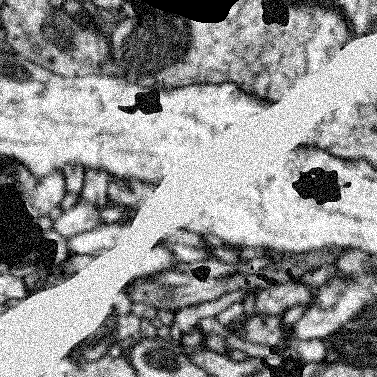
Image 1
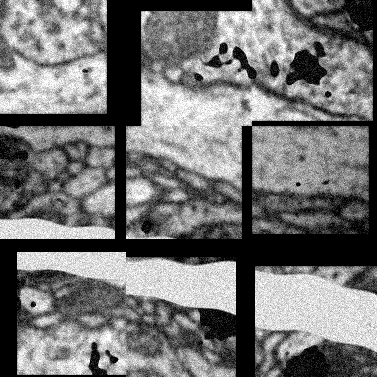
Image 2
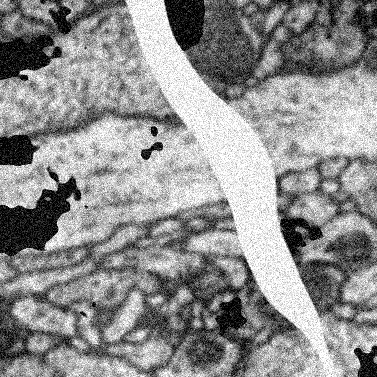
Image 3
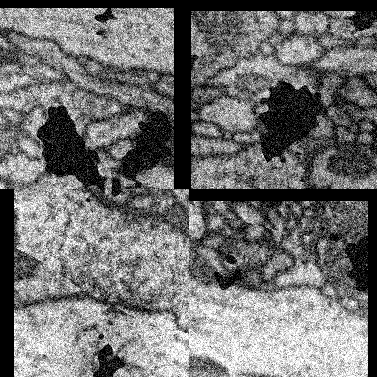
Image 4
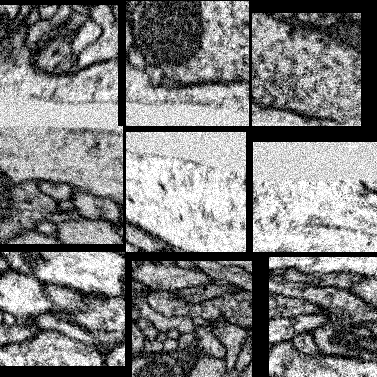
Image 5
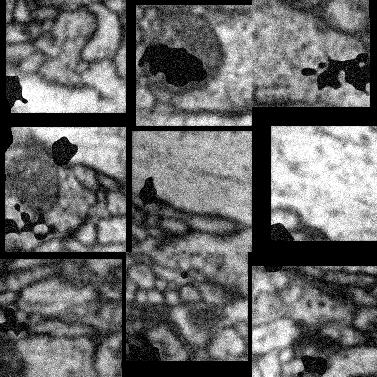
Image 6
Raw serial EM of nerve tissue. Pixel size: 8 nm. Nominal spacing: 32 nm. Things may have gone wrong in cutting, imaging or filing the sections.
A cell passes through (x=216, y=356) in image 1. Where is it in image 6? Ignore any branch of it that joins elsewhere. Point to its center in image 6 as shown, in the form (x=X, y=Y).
(x=227, y=347)

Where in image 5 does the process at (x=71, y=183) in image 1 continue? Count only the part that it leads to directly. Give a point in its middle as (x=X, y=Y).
(x=61, y=192)

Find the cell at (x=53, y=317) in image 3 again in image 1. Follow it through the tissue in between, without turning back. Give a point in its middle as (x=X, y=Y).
(x=332, y=305)

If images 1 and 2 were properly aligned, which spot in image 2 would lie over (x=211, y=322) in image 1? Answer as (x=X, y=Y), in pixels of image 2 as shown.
(x=185, y=317)

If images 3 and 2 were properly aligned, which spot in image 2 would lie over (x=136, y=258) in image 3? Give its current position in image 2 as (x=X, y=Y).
(x=219, y=211)

